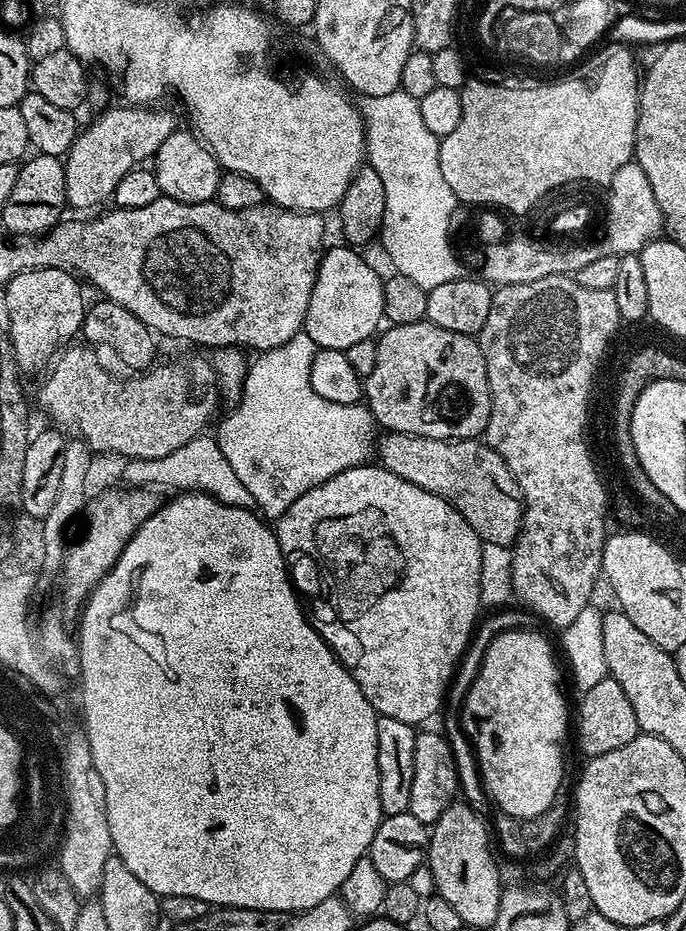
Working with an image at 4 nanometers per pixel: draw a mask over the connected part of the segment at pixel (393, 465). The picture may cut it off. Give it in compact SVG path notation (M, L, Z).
M385 431L383 435L374 448L379 467L390 470L390 474L398 474L398 478L406 478L406 482L414 482L414 486L422 486L422 490L430 490L453 504L462 518L470 522L484 544L508 546L519 536L525 510L520 499L520 488L506 462L502 462L500 455L484 443L483 439L435 440L390 431Z

